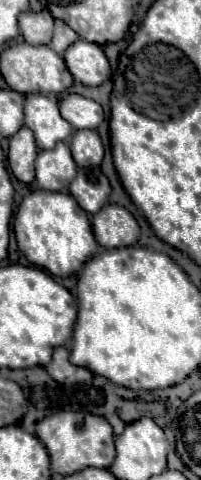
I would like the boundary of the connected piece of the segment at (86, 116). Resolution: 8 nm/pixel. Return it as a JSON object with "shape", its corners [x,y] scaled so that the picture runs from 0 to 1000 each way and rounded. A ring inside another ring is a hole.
{"shape":[[[343,194],[294,210],[303,240],[363,260],[363,269],[483,269],[512,252],[512,227],[483,210],[383,194]]]}

